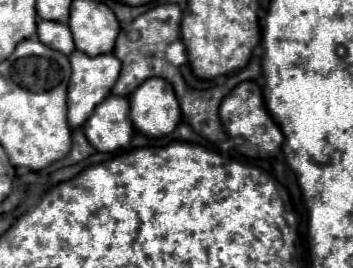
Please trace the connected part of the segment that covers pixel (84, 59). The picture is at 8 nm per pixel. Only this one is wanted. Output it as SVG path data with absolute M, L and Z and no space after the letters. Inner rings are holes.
M73 51L69 55L71 61L71 81L69 81L69 91L67 91L67 121L69 127L81 127L91 111L111 93L111 87L115 85L119 71L121 71L121 63L113 53L107 55L97 55L97 57L89 57L81 51Z

